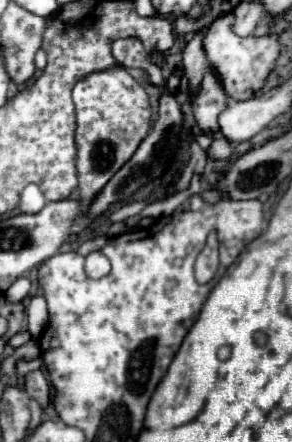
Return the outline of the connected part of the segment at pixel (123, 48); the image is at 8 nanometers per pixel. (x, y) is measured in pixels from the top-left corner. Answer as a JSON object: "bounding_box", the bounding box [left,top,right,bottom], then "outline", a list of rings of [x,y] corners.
{"bounding_box":[113,38,147,68],"outline":[[[137,38],[113,42],[113,56],[123,68],[147,68],[147,52]]]}

